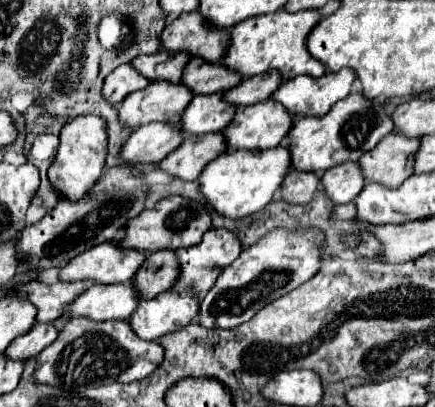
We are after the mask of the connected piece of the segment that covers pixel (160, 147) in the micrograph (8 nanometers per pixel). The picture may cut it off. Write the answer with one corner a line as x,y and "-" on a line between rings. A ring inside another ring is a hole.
139,126
121,150
127,164
155,164
183,142
185,134
179,126

